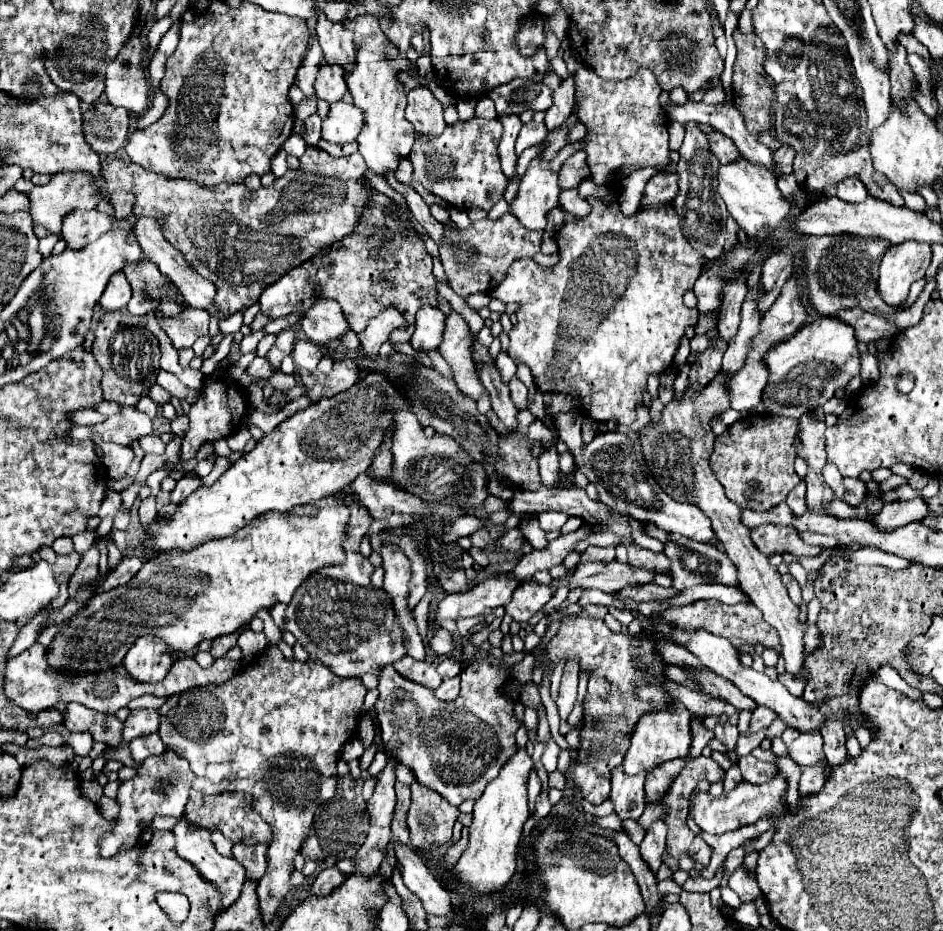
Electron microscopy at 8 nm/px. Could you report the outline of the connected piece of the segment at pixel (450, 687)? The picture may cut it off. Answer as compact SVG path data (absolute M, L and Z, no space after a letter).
M455 676L455 678L445 678L443 684L435 690L435 696L437 696L439 700L443 700L443 702L451 702L451 700L457 698L459 690L461 690L461 686L459 686L459 676Z

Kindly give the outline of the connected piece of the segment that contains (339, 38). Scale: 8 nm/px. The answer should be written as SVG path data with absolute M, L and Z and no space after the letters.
M317 8L317 36L327 60L333 60L341 66L353 64L353 34L341 22L331 22L321 8Z

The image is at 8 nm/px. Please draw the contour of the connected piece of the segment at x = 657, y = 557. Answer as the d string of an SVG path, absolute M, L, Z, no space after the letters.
M629 548L627 550L629 552L629 556L627 556L627 560L629 560L629 564L631 566L635 566L635 568L645 568L645 570L649 570L649 572L661 572L661 570L671 570L671 564L669 564L669 560L663 556L663 554L657 554L657 552L651 552L651 550L645 550L645 548Z

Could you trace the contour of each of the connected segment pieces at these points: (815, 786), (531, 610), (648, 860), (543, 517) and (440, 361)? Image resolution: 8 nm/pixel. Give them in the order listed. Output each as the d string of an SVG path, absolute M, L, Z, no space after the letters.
M813 766L813 768L803 768L803 776L799 782L799 796L807 798L807 796L815 796L821 792L825 780L823 780L823 770L821 766Z
M525 582L525 584L519 584L513 592L513 598L511 602L505 606L507 614L513 616L513 620L525 624L529 622L531 616L535 616L547 602L549 598L555 594L553 588L545 586L545 584L539 584L539 582Z
M657 822L647 830L647 834L645 834L645 838L639 846L641 848L641 858L645 860L645 864L649 866L649 870L653 874L657 874L659 866L663 864L661 856L663 856L663 850L665 850L665 836L667 836L665 824Z
M541 512L539 514L539 524L543 530L561 530L565 520L567 520L567 514L563 512Z
M431 350L429 354L431 354L431 361L433 362L434 368L437 369L442 376L454 381L453 372L450 370L449 364L445 362L441 354L439 354L439 351Z

